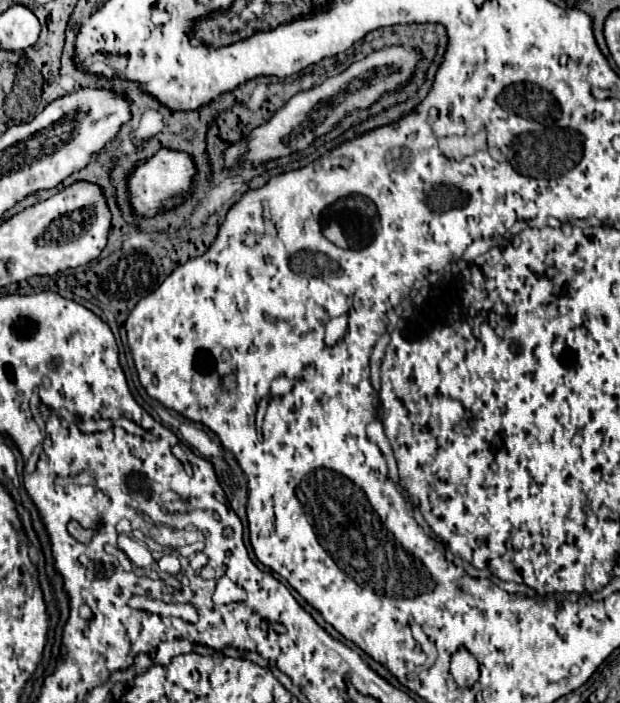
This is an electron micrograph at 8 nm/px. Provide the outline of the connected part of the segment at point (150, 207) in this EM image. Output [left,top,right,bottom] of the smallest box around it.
[129,149,195,217]

